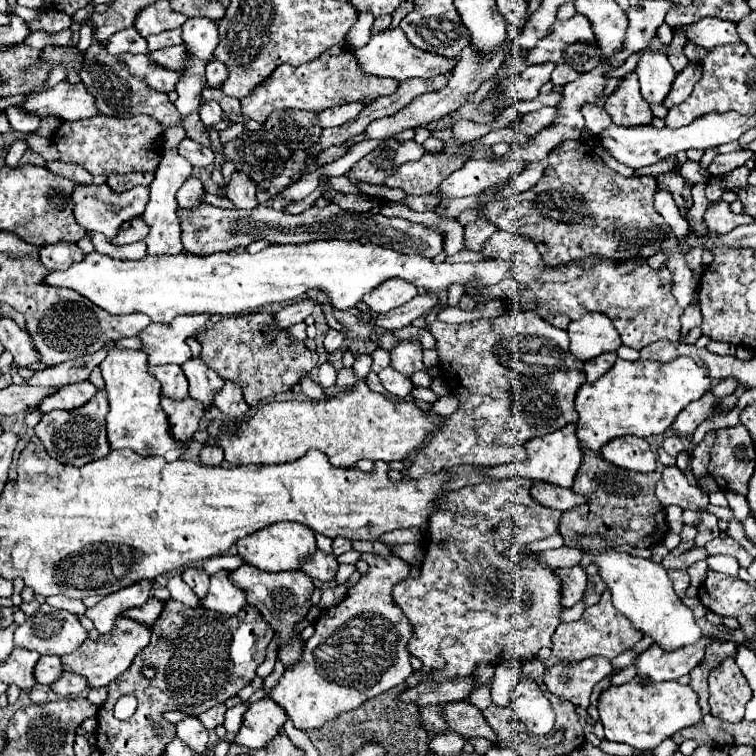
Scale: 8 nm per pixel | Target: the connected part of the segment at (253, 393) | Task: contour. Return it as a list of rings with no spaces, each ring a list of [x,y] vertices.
[[[271,313],[225,317],[211,329],[199,333],[197,341],[203,347],[201,361],[223,379],[237,383],[243,391],[243,399],[249,405],[257,405],[271,395],[289,391],[319,361],[317,353],[309,351],[299,341],[291,341],[287,331],[279,331]]]

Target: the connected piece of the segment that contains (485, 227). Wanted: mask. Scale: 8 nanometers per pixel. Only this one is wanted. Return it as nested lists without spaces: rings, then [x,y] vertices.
[[[479,219],[475,223],[469,223],[465,227],[465,249],[479,251],[481,245],[497,231],[497,227],[485,219]]]

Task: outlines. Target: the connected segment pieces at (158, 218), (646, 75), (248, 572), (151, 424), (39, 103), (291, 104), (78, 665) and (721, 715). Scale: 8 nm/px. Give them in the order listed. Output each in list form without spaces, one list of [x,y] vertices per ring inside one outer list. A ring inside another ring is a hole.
[[[173,125],[171,129],[167,129],[163,133],[163,153],[161,153],[161,163],[159,169],[155,173],[151,187],[151,195],[147,201],[147,207],[143,211],[143,219],[147,221],[147,225],[151,227],[151,233],[147,235],[147,253],[149,255],[179,255],[183,249],[181,245],[181,219],[177,215],[177,201],[175,201],[175,193],[179,189],[179,185],[183,185],[183,181],[187,179],[187,175],[191,175],[191,163],[185,161],[185,157],[179,155],[179,143],[187,137],[183,125]]]
[[[647,47],[637,63],[635,73],[639,75],[643,99],[649,105],[661,105],[667,99],[675,79],[675,69],[667,61],[667,55],[653,47]]]
[[[243,563],[235,571],[231,571],[229,579],[247,593],[249,605],[257,607],[261,611],[261,615],[265,617],[265,621],[273,627],[275,635],[279,635],[281,643],[279,643],[277,657],[285,663],[285,667],[291,665],[291,663],[295,663],[301,657],[303,641],[297,639],[297,635],[295,635],[293,629],[307,615],[307,611],[311,609],[311,593],[315,589],[313,583],[311,583],[311,579],[303,571],[265,573],[265,571],[259,571],[253,565],[247,565],[247,563]]]
[[[115,341],[105,345],[107,357],[101,361],[99,369],[105,379],[105,391],[109,395],[109,413],[107,413],[107,433],[111,449],[133,449],[139,455],[161,455],[169,461],[175,461],[185,451],[185,445],[179,445],[169,435],[167,415],[163,413],[159,401],[159,381],[149,373],[149,359],[145,351],[119,349]]]
[[[67,79],[57,83],[53,89],[47,89],[43,93],[37,93],[29,97],[23,107],[27,111],[37,113],[39,117],[45,115],[59,115],[67,121],[77,121],[77,119],[87,119],[95,117],[99,113],[95,97],[87,91],[83,83],[69,83]]]
[[[331,47],[325,53],[321,53],[315,61],[309,61],[305,65],[299,65],[299,67],[279,65],[263,83],[251,89],[251,93],[243,99],[241,111],[247,119],[255,119],[263,123],[275,109],[323,111],[323,109],[353,103],[359,99],[375,101],[383,95],[395,93],[397,87],[399,87],[397,79],[367,75],[359,69],[359,65],[355,65],[355,59],[351,57],[351,53],[339,47]]]
[[[121,617],[115,623],[115,629],[107,635],[101,635],[99,641],[85,639],[79,649],[75,649],[69,655],[63,655],[61,665],[63,665],[63,671],[73,671],[87,677],[91,687],[107,687],[113,679],[117,679],[121,673],[125,673],[131,667],[135,655],[149,645],[149,639],[151,639],[151,629],[147,625]]]
[[[727,657],[709,675],[709,705],[711,715],[729,723],[739,723],[745,715],[745,705],[751,699],[751,687],[735,665],[735,657]]]

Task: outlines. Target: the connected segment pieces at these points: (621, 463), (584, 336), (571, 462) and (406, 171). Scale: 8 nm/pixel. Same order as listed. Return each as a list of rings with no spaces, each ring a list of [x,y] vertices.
[[[623,435],[623,437],[609,441],[601,449],[601,457],[609,461],[611,465],[637,471],[637,473],[651,473],[657,469],[657,459],[649,443],[633,435]]]
[[[585,313],[581,319],[571,321],[569,323],[569,339],[571,339],[571,353],[579,359],[579,361],[591,361],[595,357],[599,357],[601,353],[609,353],[609,351],[617,351],[621,347],[621,339],[619,333],[615,331],[615,327],[611,325],[611,321],[607,321],[607,317],[603,317],[601,313]]]
[[[567,423],[565,427],[547,433],[543,437],[535,437],[527,441],[525,445],[529,457],[527,461],[521,463],[509,463],[509,465],[499,465],[499,467],[485,467],[483,471],[495,479],[507,479],[507,477],[527,477],[531,481],[547,481],[559,487],[571,487],[575,473],[579,471],[579,465],[583,463],[583,451],[579,449],[579,441],[575,437],[575,423]]]
[[[425,153],[417,161],[403,163],[397,173],[391,173],[385,179],[385,187],[399,187],[407,195],[427,195],[439,193],[439,183],[447,179],[453,171],[461,169],[463,163],[469,159],[467,153]]]

